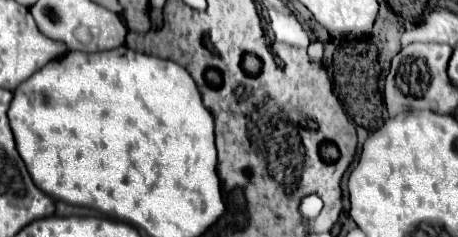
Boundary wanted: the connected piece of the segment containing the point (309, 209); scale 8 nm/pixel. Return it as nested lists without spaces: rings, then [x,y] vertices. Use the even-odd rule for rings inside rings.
[[[307,194],[303,198],[303,218],[305,220],[313,220],[321,212],[321,208],[323,208],[323,202],[317,194]]]

